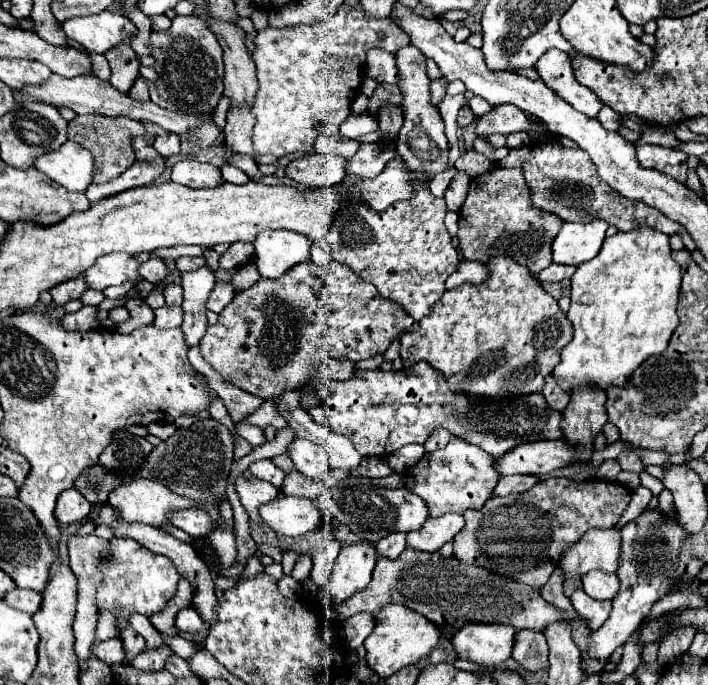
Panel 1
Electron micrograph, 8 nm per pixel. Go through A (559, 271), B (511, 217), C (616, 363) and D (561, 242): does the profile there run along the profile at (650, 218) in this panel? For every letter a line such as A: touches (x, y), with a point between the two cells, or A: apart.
A: apart
B: touches (531, 191)
C: touches (647, 225)
D: touches (589, 221)

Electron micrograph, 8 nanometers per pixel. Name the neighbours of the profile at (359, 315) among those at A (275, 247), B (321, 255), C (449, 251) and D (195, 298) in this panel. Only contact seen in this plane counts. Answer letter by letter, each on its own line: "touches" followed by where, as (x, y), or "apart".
A: touches (285, 270)
B: touches (319, 264)
C: touches (377, 288)
D: touches (203, 334)

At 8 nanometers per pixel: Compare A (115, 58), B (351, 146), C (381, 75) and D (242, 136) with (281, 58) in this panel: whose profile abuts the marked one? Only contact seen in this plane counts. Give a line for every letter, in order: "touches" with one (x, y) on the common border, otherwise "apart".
A: apart
B: touches (326, 135)
C: touches (372, 47)
D: touches (251, 140)

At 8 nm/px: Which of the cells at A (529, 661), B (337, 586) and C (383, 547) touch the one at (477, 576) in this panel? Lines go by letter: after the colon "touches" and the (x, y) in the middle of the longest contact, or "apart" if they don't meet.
A: touches (530, 629)
B: touches (356, 591)
C: touches (390, 557)

